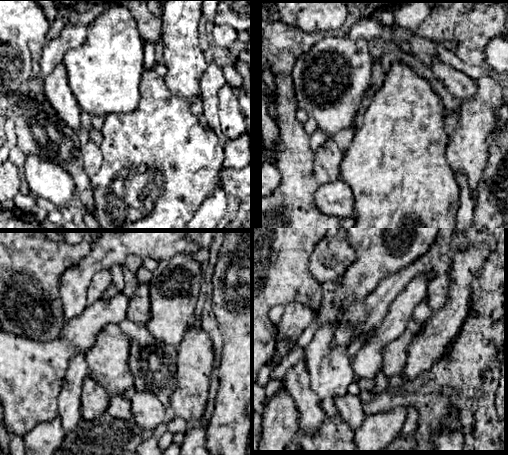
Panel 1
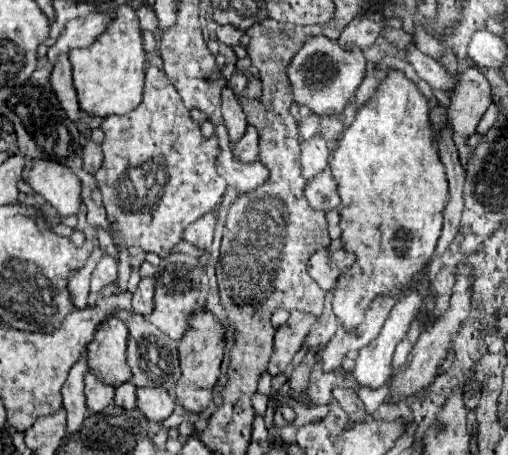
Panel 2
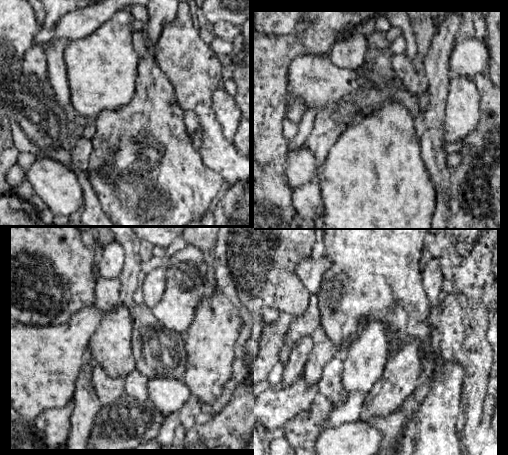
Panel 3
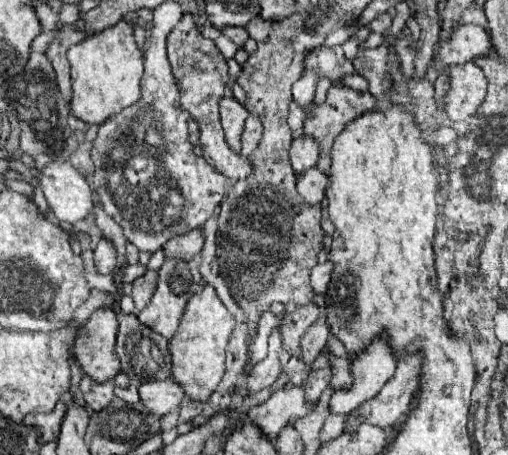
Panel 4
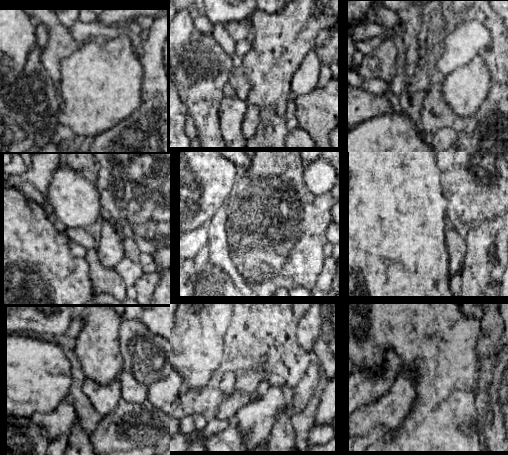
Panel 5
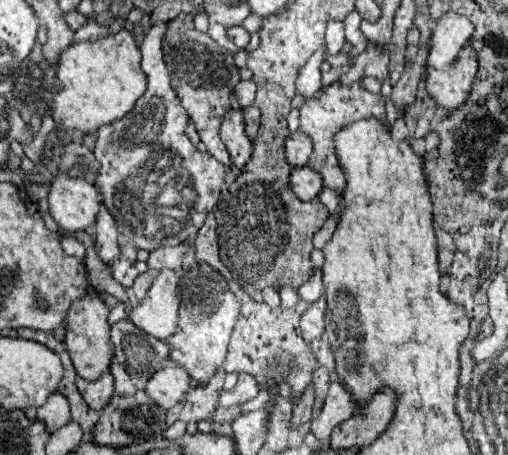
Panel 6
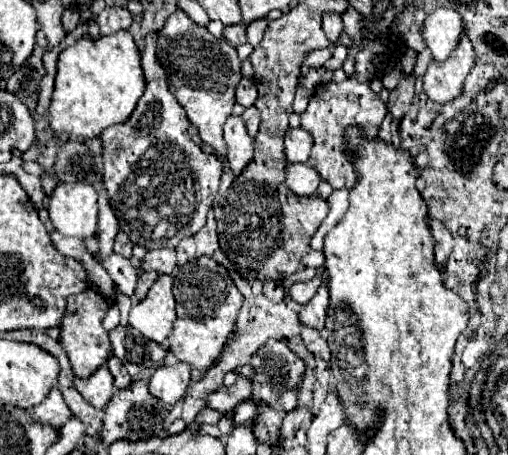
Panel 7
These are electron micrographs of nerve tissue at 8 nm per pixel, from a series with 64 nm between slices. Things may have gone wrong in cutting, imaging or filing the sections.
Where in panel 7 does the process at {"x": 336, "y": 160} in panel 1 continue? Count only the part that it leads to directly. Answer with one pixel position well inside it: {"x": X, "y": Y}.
{"x": 298, "y": 144}

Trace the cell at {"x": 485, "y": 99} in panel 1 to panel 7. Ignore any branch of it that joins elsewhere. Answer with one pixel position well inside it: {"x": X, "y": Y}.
{"x": 444, "y": 80}

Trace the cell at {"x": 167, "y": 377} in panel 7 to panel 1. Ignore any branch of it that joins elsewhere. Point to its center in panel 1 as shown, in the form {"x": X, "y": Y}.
{"x": 149, "y": 412}

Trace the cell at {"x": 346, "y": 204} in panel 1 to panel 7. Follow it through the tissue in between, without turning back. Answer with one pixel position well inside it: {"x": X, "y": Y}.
{"x": 302, "y": 178}

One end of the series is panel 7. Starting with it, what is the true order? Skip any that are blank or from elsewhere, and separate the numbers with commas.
7, 6, 5, 4, 3, 2, 1

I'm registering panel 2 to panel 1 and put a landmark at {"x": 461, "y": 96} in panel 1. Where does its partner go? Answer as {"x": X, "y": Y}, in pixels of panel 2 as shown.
{"x": 453, "y": 94}

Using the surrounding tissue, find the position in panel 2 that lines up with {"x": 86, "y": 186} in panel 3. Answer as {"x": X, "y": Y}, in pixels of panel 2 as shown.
{"x": 92, "y": 189}

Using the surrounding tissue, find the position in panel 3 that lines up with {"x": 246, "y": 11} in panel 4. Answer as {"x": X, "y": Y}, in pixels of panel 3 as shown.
{"x": 240, "y": 8}

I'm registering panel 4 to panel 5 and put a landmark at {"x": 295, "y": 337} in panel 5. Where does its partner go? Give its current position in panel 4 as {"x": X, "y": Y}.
{"x": 299, "y": 342}

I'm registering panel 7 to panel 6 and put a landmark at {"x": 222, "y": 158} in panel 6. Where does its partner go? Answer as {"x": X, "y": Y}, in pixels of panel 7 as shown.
{"x": 222, "y": 158}

